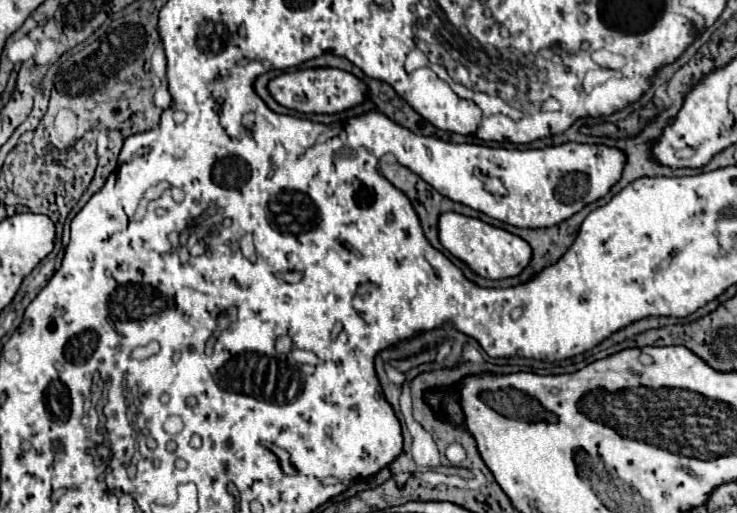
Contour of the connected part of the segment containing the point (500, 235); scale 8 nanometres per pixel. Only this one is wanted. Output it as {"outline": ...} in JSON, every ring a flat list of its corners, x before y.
{"outline":[[443,213,443,215,439,215,437,229,439,229,441,245,453,257,463,261,471,271,475,271,477,275,481,275,485,279,515,277,525,269,525,265,531,259,531,247,527,247,527,243,521,237,517,237,505,229,487,225,481,219,465,217,459,213]]}

